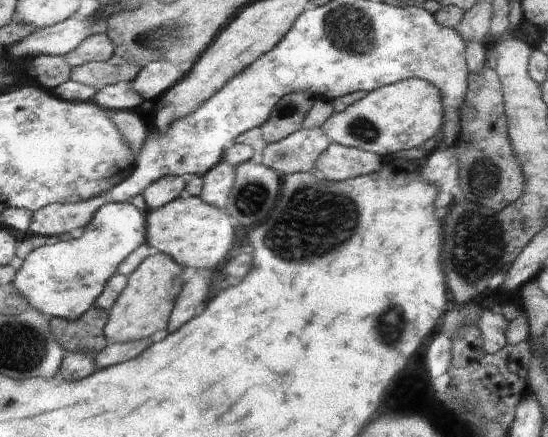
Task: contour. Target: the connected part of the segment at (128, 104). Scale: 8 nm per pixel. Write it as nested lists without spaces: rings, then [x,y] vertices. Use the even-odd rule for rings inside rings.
[[[117,83],[97,90],[89,102],[94,102],[111,113],[113,111],[135,110],[144,100],[129,86],[129,83]]]

